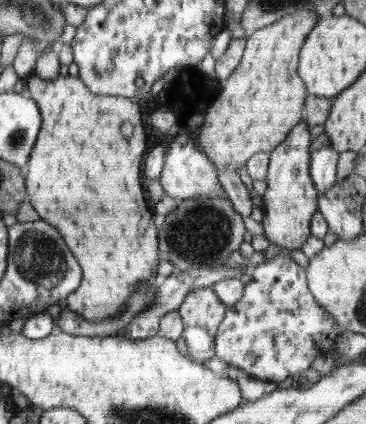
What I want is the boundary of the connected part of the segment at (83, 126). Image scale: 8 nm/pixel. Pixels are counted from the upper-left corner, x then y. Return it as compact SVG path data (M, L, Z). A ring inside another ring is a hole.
M32 74L26 88L25 92L30 98L36 101L42 117L40 132L27 162L28 172L25 175L26 192L28 194L27 200L32 203L34 210L36 210L41 220L52 224L52 226L62 234L62 238L66 240L68 248L83 270L80 286L76 290L73 290L66 298L67 306L71 311L80 314L80 316L84 316L88 322L94 322L94 324L96 324L96 322L106 322L106 320L110 320L110 318L118 318L120 314L124 314L126 304L130 302L132 294L136 292L136 288L138 288L142 282L146 282L146 284L153 284L155 282L158 266L157 222L154 220L154 213L148 208L148 202L146 202L146 196L144 196L144 188L142 188L142 182L140 182L140 180L142 180L144 152L151 146L148 146L148 142L146 142L146 130L142 124L138 97L128 98L126 96L94 94L84 85L84 82L79 77L76 78L76 76L70 75L60 76L55 80L45 80Z

